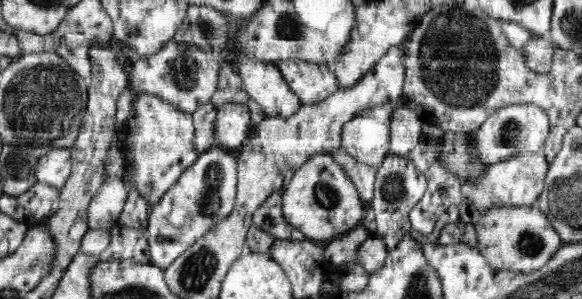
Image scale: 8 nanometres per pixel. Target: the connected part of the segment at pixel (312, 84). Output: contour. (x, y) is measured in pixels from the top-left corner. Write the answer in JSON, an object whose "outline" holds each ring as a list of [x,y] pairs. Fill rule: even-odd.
{"outline":[[[299,58],[274,63],[303,105],[321,102],[338,91],[334,72],[324,64],[313,64]]]}

